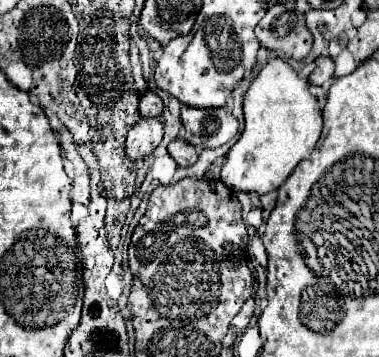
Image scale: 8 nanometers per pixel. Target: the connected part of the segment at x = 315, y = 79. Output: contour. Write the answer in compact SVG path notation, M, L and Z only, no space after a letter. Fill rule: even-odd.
M319 56L315 60L315 70L311 72L309 76L309 82L313 86L321 86L325 80L333 78L333 72L335 72L335 62L331 56Z

